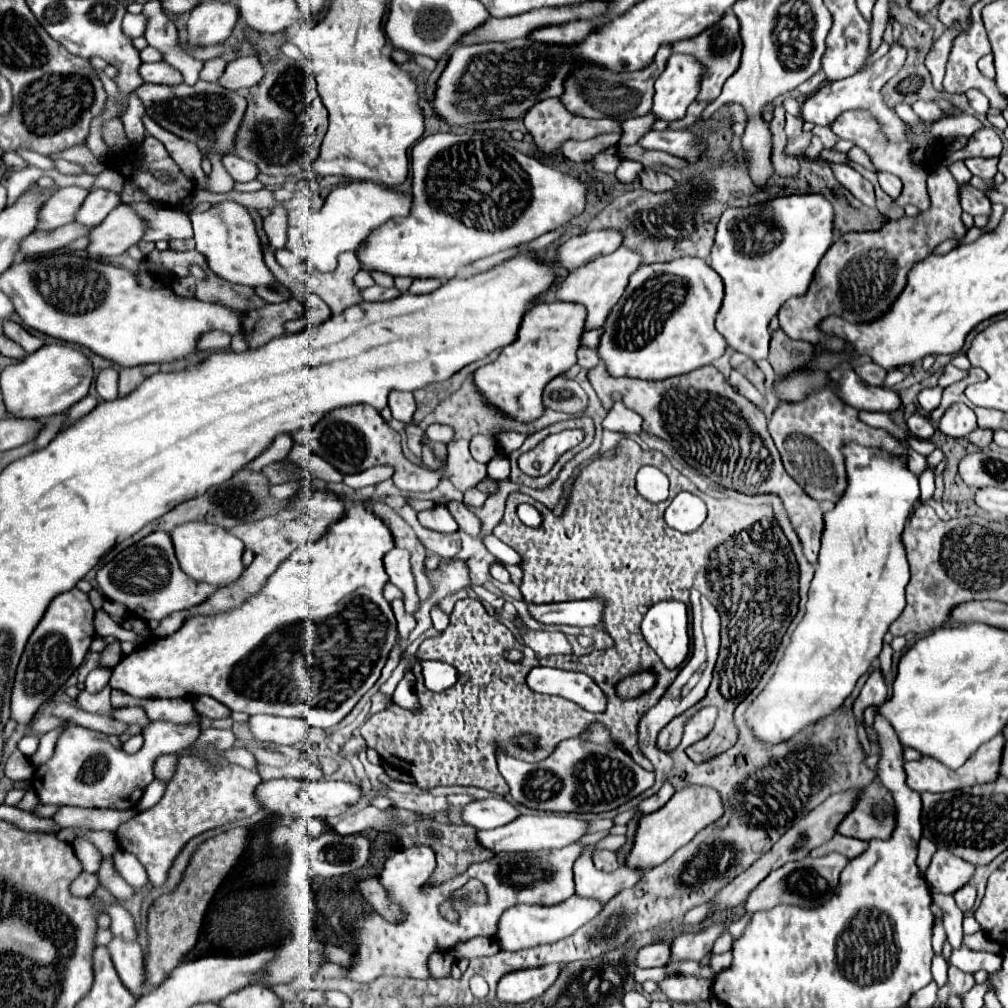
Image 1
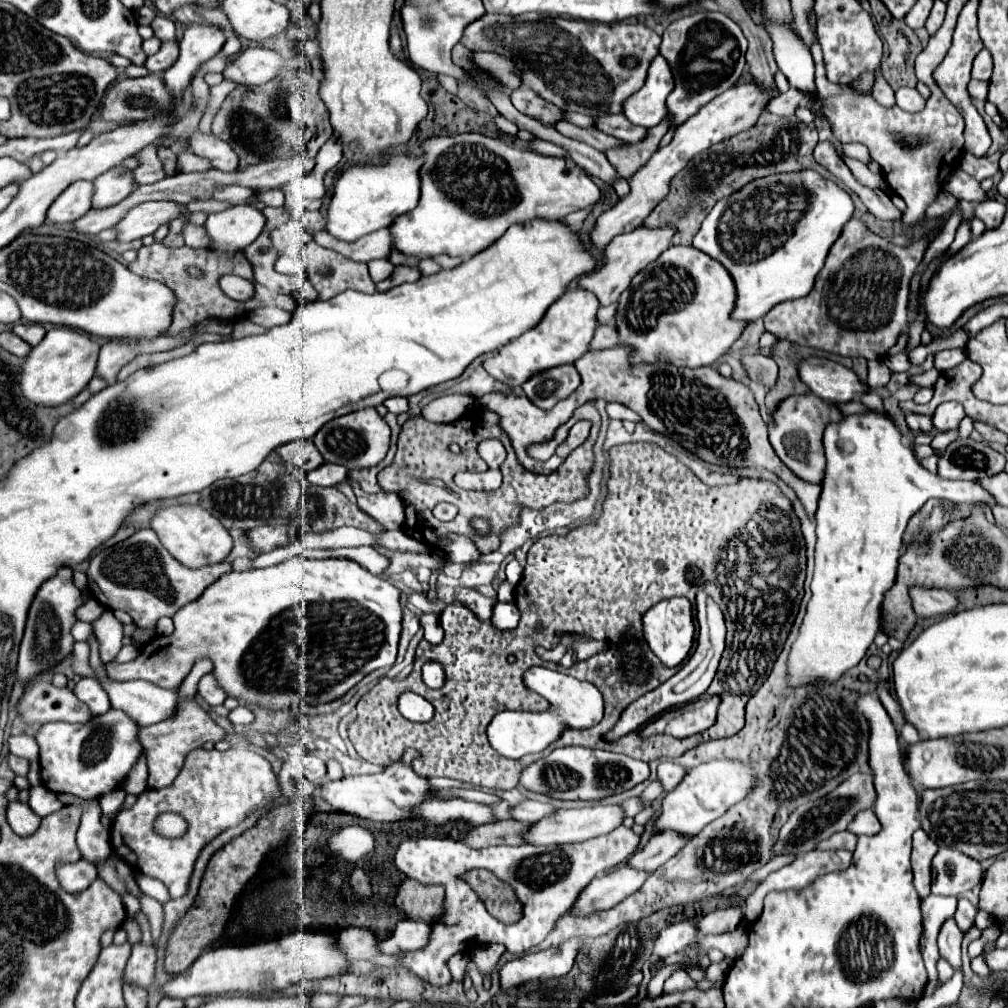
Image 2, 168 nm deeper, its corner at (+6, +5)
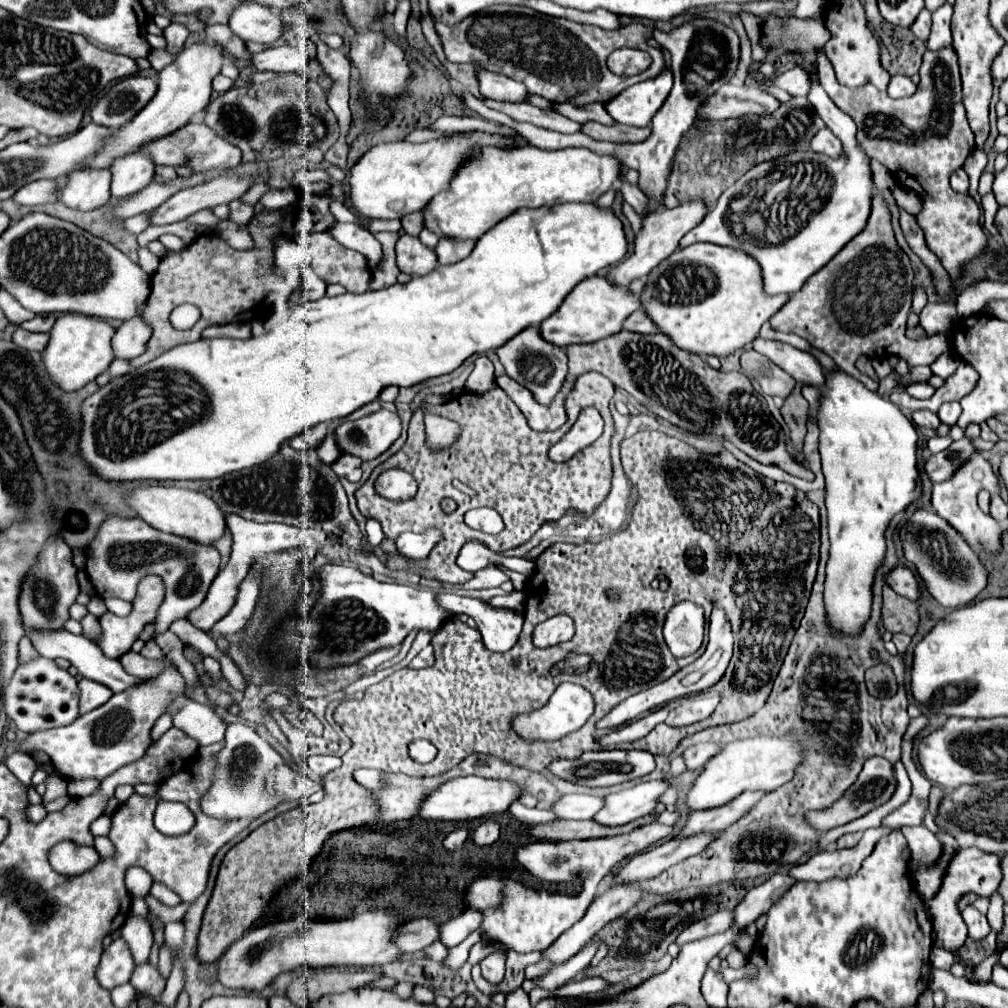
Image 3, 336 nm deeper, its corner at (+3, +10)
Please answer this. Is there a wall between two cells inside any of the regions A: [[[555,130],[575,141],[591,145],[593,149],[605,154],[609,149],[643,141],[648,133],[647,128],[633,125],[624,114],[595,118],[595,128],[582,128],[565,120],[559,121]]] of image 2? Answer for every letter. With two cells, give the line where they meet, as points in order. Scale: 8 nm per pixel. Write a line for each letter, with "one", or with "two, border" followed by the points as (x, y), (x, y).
A: two, border (594, 128), (611, 135), (627, 143)

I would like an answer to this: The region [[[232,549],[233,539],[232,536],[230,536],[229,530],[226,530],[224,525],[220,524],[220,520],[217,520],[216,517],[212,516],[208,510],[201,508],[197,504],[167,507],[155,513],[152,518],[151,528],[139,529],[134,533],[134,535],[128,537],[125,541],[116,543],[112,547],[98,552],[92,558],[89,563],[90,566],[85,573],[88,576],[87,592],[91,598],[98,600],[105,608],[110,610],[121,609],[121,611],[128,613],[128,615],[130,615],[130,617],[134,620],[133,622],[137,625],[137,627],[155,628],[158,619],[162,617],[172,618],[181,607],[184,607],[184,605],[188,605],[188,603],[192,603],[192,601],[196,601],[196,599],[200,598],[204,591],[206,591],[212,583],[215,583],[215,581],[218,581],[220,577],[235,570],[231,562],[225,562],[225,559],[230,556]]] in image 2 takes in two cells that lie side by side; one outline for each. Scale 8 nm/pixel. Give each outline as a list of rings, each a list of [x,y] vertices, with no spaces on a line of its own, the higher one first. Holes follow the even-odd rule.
[[[177,505],[161,509],[152,518],[151,528],[176,561],[190,569],[225,562],[233,549],[229,530],[199,505]]]
[[[152,528],[139,529],[125,541],[98,552],[89,565],[85,574],[88,576],[87,592],[90,597],[98,600],[105,608],[125,611],[140,628],[155,628],[158,619],[172,618],[181,607],[200,598],[212,583],[235,570],[231,562],[206,565],[198,569],[182,565],[165,549]]]

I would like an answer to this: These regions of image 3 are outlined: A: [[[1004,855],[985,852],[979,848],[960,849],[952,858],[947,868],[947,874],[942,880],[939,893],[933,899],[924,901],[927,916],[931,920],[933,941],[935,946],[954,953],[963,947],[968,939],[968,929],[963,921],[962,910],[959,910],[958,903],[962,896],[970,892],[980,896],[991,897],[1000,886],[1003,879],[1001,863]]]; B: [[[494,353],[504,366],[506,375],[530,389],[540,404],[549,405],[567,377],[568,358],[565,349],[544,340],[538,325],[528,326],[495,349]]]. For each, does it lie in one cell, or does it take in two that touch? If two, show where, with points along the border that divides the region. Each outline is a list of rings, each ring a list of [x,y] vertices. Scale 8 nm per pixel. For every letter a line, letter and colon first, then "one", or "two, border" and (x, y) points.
A: one
B: one

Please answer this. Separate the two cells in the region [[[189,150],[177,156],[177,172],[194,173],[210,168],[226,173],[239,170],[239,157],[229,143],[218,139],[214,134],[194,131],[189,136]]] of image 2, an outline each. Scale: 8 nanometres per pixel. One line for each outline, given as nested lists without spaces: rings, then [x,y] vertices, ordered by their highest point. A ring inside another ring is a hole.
[[[196,130],[193,135],[189,136],[189,143],[189,150],[210,160],[214,169],[226,173],[239,170],[237,154],[229,143],[218,139],[214,134],[203,134]]]
[[[190,150],[177,156],[177,172],[203,172],[210,168],[213,168],[210,160],[206,159],[206,157],[200,157],[200,155],[196,155]]]

